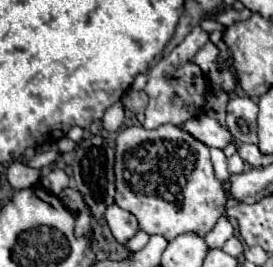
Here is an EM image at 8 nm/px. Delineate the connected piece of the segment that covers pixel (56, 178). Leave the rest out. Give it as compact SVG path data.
M53 169L49 175L41 177L41 185L43 185L49 193L59 195L65 187L69 187L69 177L67 177L65 171L61 171L61 169Z

